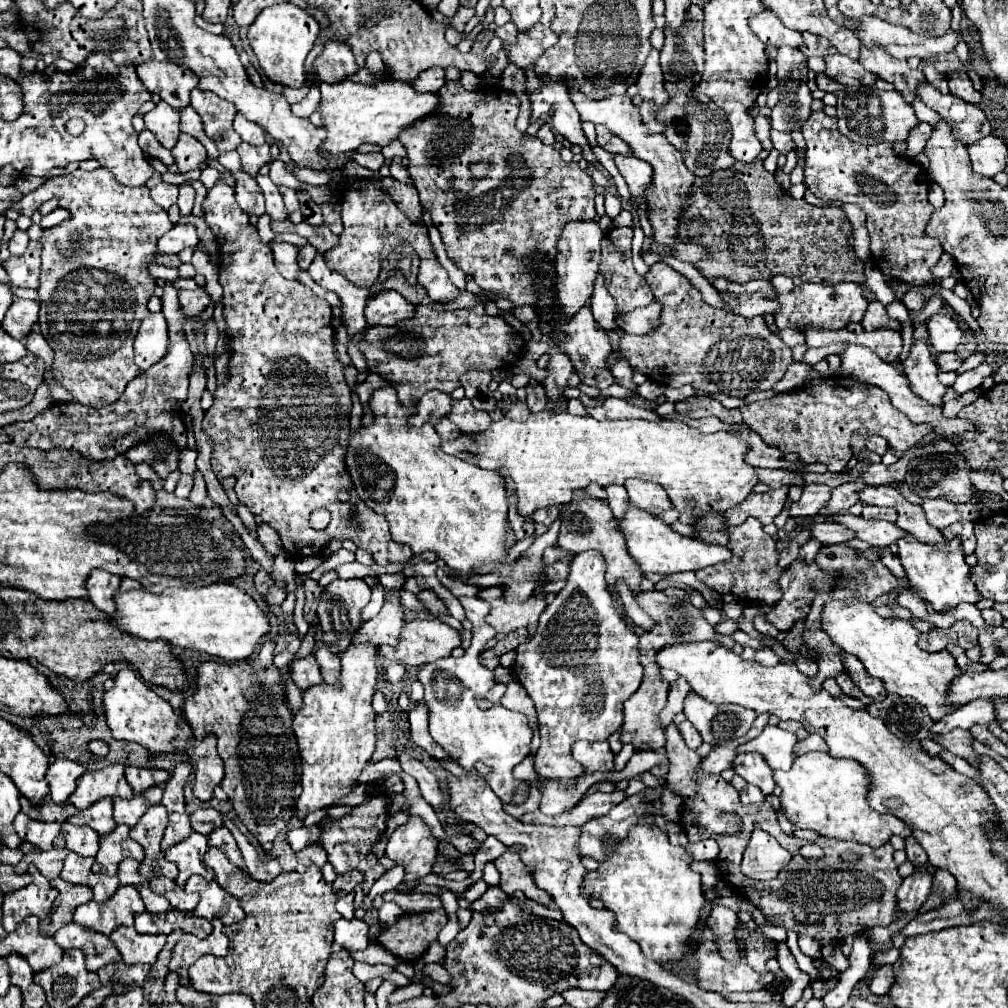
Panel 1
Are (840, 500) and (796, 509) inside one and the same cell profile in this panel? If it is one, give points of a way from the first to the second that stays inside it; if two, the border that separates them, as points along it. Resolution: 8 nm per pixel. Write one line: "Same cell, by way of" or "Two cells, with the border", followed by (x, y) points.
Two cells, with the border (807, 520), (811, 517), (817, 517), (817, 515), (821, 513), (823, 509), (825, 509), (826, 504), (829, 502), (833, 489)

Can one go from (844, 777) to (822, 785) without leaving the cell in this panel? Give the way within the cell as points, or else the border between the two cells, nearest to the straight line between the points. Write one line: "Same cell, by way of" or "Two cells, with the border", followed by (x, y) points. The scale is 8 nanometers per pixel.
Same cell, by way of (835, 787)

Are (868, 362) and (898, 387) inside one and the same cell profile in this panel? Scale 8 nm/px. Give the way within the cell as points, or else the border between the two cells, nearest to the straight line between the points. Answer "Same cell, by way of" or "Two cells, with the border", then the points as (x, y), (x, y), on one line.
Same cell, by way of (881, 375)

